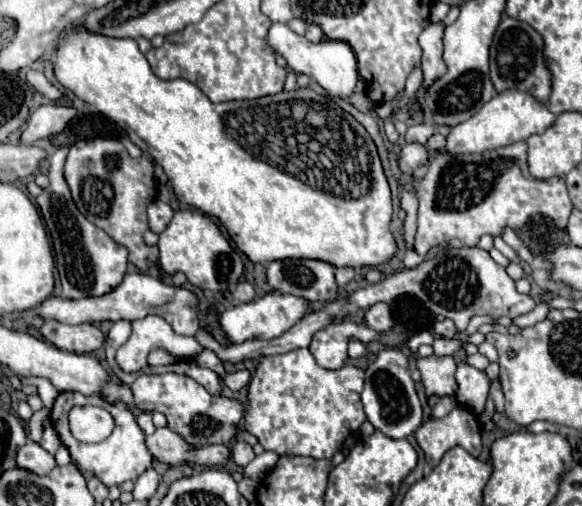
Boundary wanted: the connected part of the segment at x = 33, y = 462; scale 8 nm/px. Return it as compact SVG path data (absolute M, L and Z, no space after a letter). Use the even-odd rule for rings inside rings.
M26 442L26 446L20 448L18 452L16 466L42 476L42 474L48 474L56 464L54 464L54 456L48 454L40 444Z

